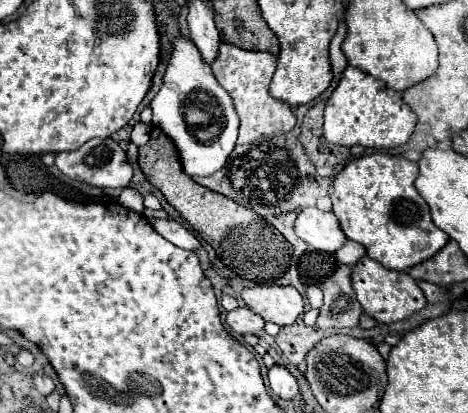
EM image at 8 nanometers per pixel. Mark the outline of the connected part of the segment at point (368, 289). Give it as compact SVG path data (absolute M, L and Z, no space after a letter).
M363 256L357 264L353 264L351 282L353 282L353 290L357 294L359 304L363 306L363 312L367 316L375 318L379 324L399 322L399 320L411 316L427 306L423 290L417 286L417 282L407 272L389 270L369 256Z

